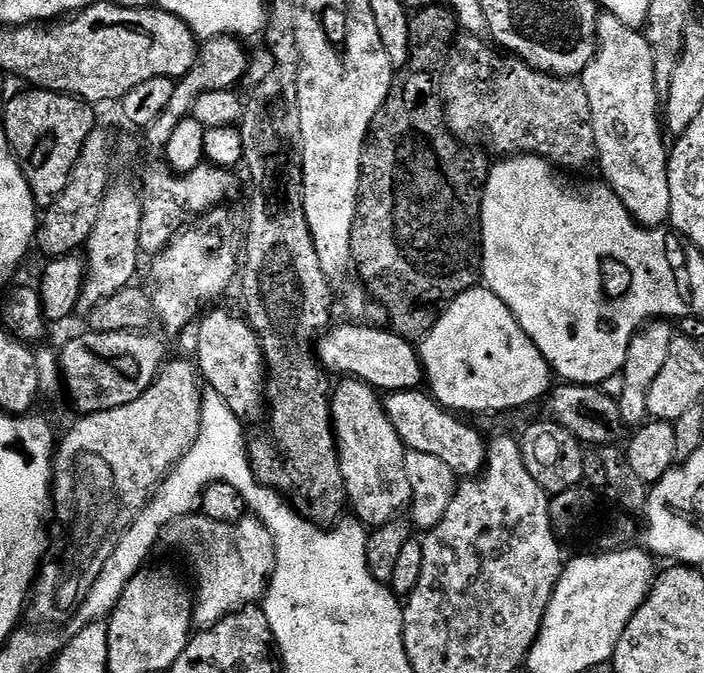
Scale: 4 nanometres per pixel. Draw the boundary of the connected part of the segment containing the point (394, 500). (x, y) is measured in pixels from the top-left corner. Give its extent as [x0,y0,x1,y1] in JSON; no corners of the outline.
[332,378,412,529]

